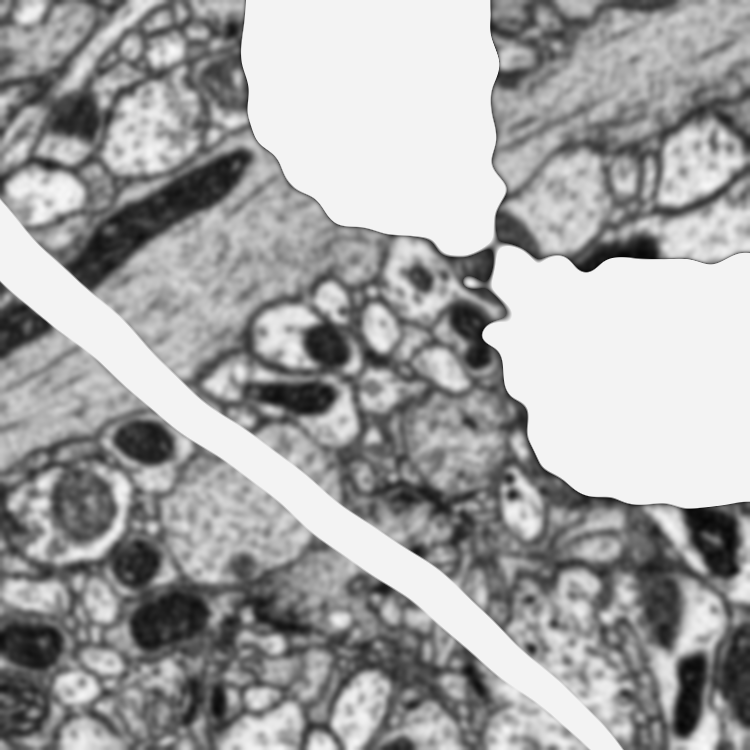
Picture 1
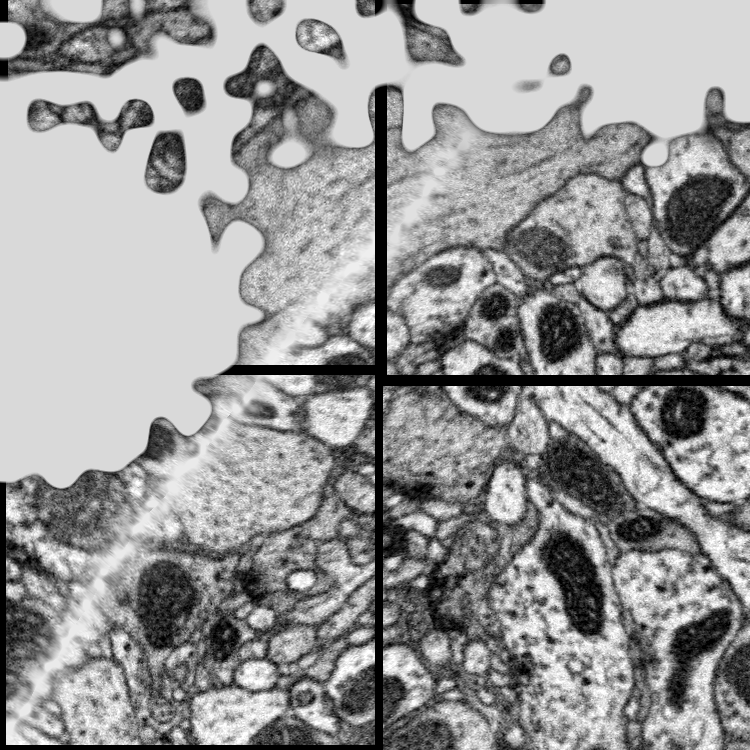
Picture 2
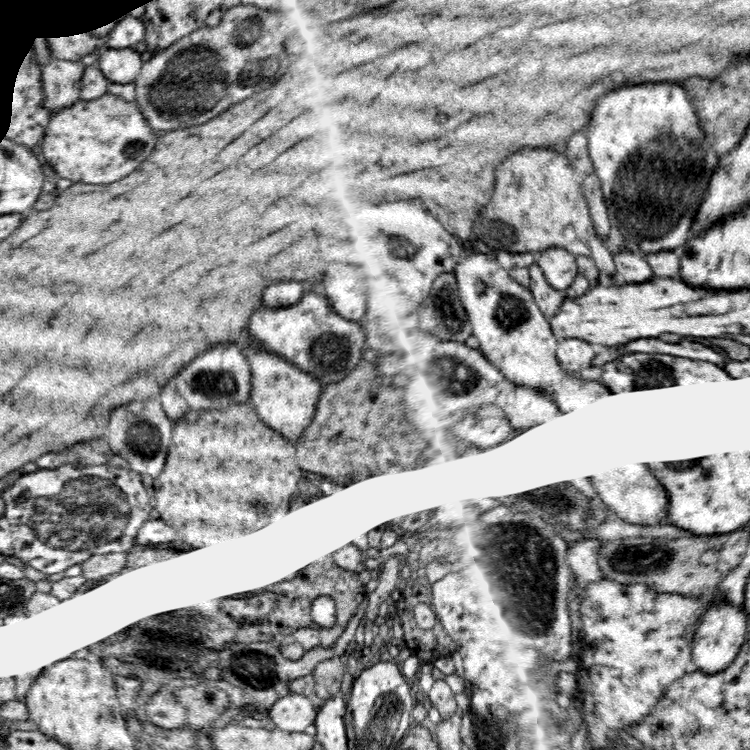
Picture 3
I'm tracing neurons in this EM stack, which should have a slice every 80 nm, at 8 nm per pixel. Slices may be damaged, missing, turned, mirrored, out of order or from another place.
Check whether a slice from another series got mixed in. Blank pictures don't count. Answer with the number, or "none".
none

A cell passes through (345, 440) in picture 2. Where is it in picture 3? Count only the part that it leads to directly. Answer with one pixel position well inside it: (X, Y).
(284, 397)

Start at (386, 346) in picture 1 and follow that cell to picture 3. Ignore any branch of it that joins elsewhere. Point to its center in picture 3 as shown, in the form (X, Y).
(342, 286)

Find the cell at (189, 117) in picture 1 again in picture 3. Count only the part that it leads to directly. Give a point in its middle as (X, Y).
(97, 141)

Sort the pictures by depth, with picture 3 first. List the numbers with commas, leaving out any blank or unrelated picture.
3, 2, 1

